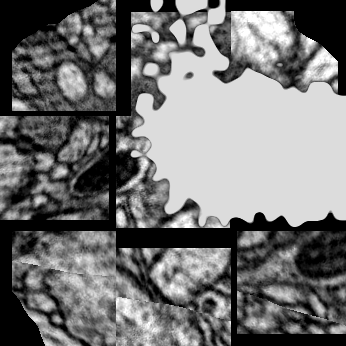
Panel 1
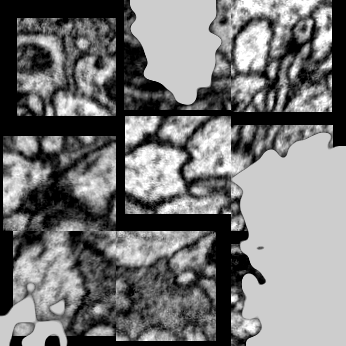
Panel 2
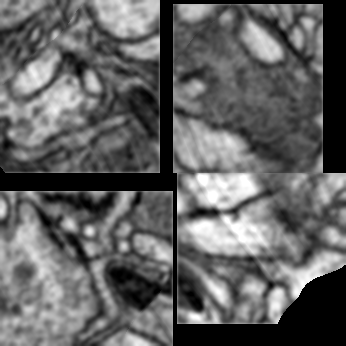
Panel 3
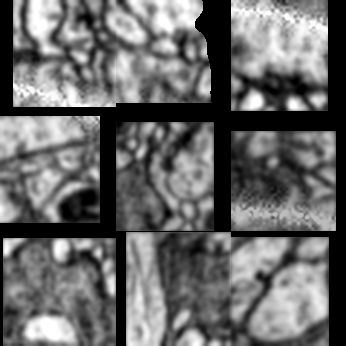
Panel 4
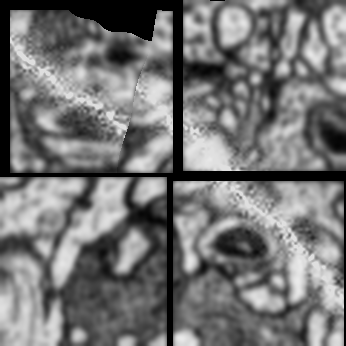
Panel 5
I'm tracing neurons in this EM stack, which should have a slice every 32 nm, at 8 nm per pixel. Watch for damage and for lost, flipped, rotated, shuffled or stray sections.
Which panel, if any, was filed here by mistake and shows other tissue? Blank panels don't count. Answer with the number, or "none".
none

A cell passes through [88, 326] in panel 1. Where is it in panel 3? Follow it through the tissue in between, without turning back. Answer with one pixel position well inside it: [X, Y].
[35, 265]

